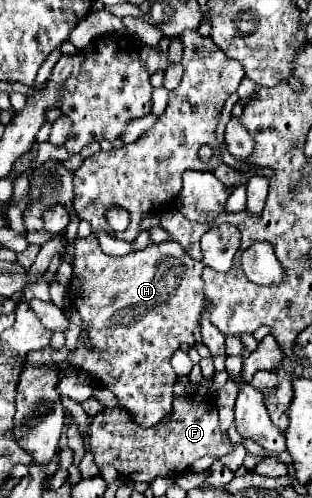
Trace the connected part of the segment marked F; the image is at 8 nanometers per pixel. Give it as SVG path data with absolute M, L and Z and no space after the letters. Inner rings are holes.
M174 396L172 414L166 422L154 428L134 426L130 414L122 408L106 408L90 418L88 436L82 436L84 446L94 454L96 466L114 466L118 474L130 482L152 482L156 476L178 476L186 472L194 460L210 454L224 456L234 450L228 432L220 430L218 408L214 402Z

